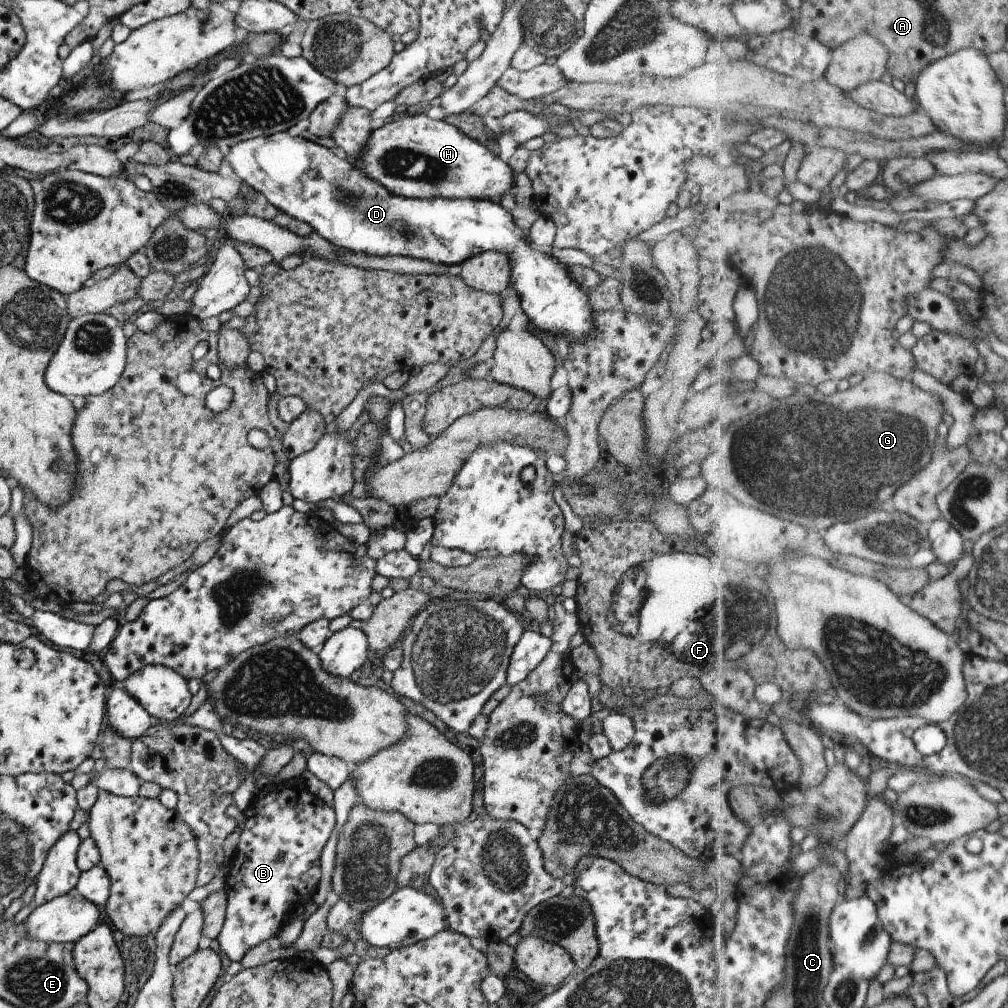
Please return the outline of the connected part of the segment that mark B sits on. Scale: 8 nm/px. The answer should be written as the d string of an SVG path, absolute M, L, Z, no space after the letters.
M272 784L269 787L260 789L256 798L254 799L253 807L248 808L244 811L246 815L244 829L238 840L237 852L230 860L226 868L226 878L225 878L225 891L227 892L227 909L225 910L225 921L220 930L220 934L217 938L219 942L219 948L226 953L226 956L232 961L239 962L242 957L250 948L264 942L264 940L276 936L280 932L284 924L290 922L292 919L292 912L296 910L298 906L311 901L311 892L315 891L318 883L320 882L321 877L321 868L320 868L320 857L321 852L323 851L324 846L328 842L330 835L332 834L333 828L336 824L336 813L333 807L330 804L325 804L323 801L318 802L314 796L288 796L280 794L280 784Z

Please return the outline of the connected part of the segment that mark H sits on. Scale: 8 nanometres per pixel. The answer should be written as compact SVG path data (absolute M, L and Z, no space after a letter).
M425 113L405 116L385 123L370 133L366 146L361 150L359 158L353 161L368 178L375 180L388 192L401 197L447 199L475 198L498 200L503 194L512 191L515 184L512 169L499 156L495 156L488 148L476 139L462 133L455 125L446 120L432 119Z

